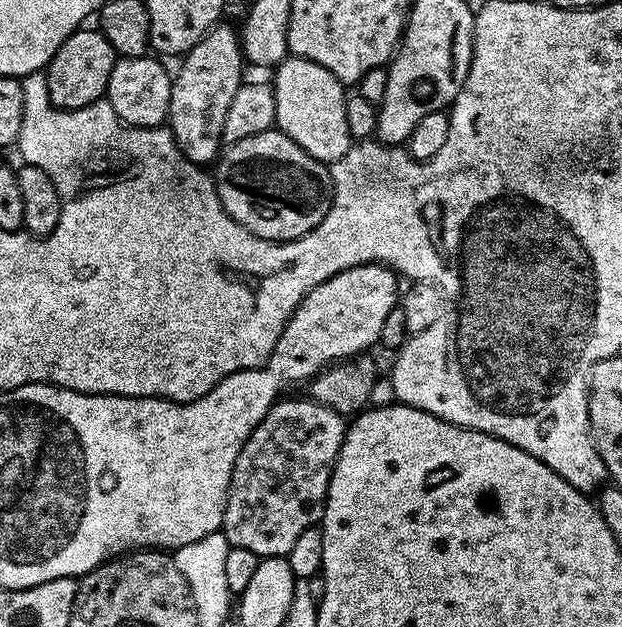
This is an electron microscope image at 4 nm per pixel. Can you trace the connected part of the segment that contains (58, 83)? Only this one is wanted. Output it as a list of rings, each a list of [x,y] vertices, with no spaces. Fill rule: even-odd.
[[[78,29],[59,45],[55,57],[51,57],[48,67],[43,74],[47,81],[47,93],[53,106],[60,107],[62,111],[83,109],[95,101],[106,98],[111,69],[115,69],[119,58],[117,50],[107,41],[107,37],[100,29],[85,31]]]

